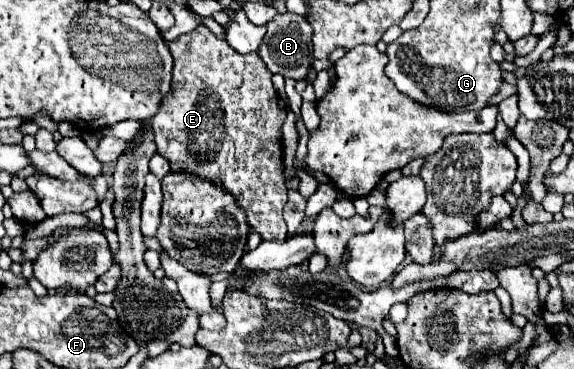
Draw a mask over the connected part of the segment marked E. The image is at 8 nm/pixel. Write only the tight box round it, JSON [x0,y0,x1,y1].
[151,24,287,242]

